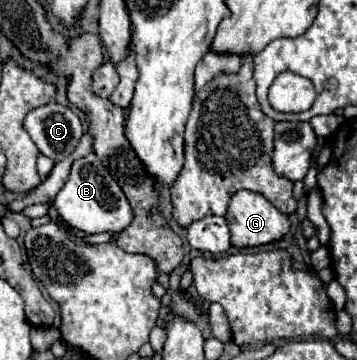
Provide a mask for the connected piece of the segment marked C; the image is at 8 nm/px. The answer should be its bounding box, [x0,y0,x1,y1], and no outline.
[25,103,83,161]

